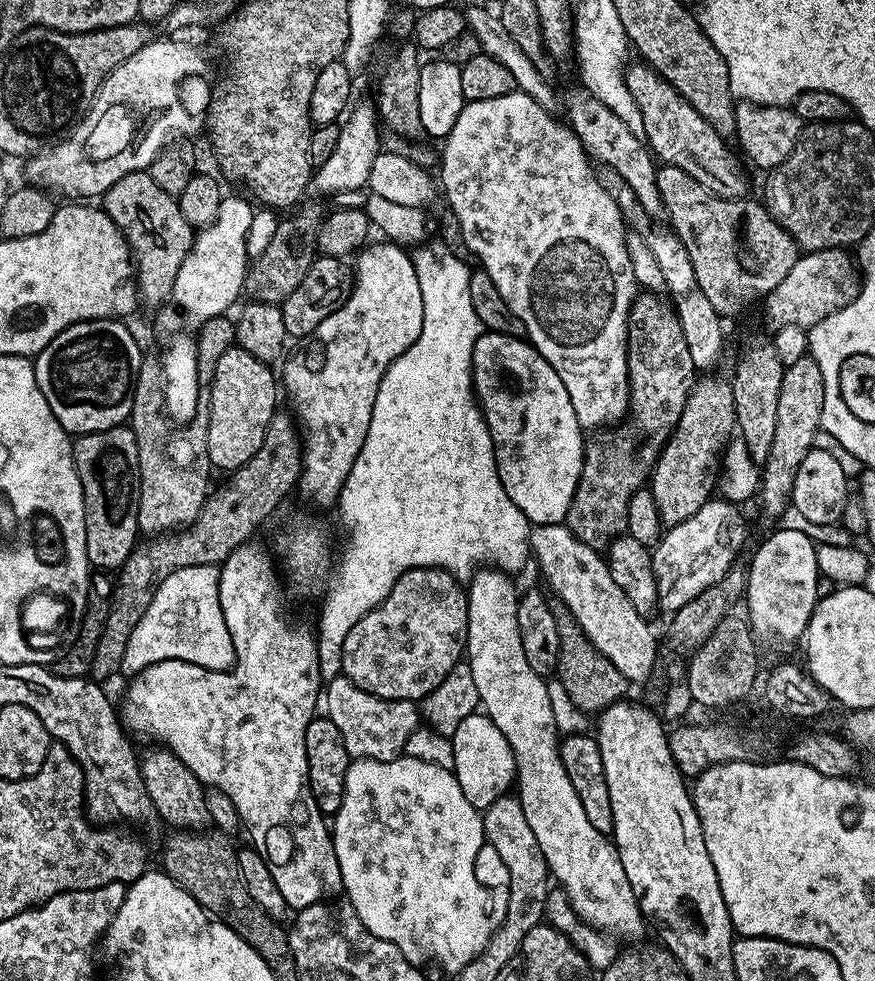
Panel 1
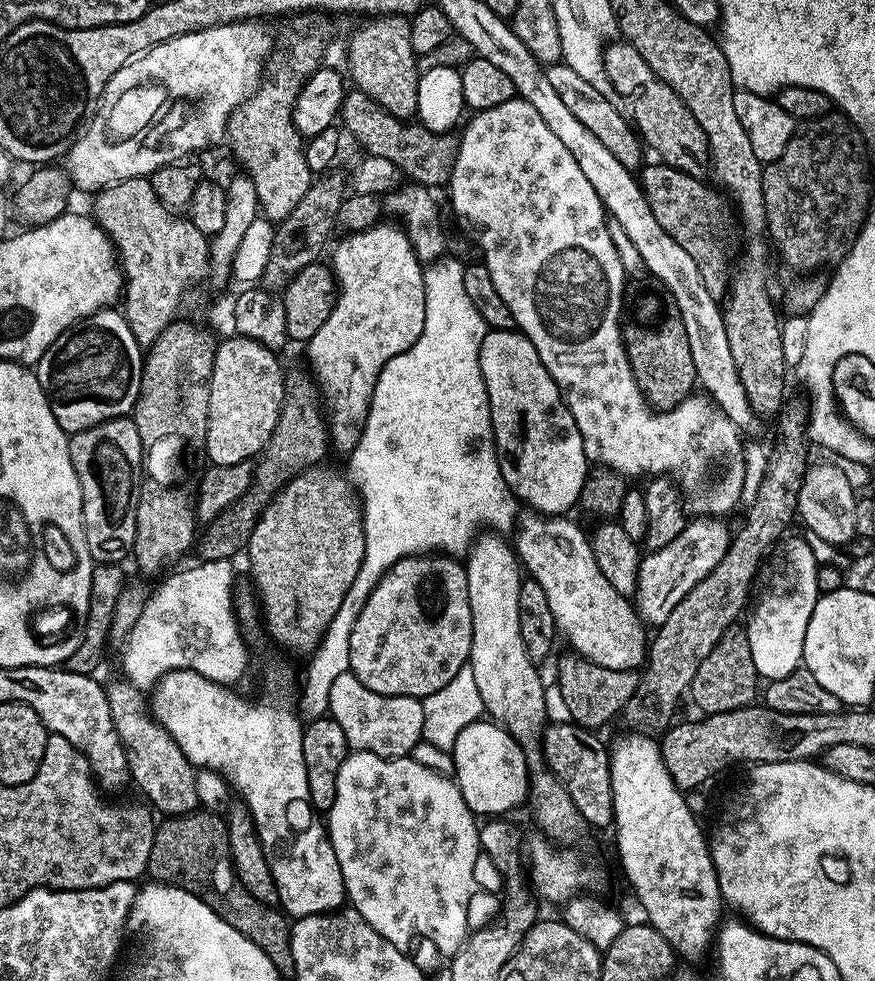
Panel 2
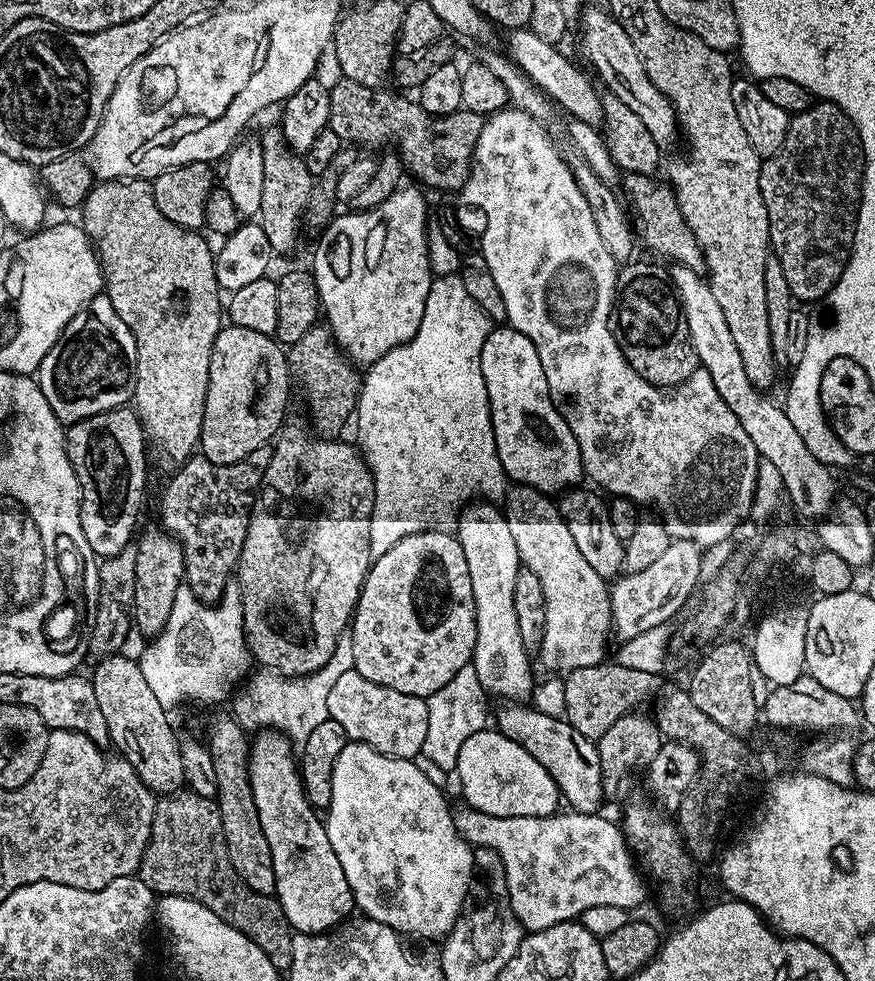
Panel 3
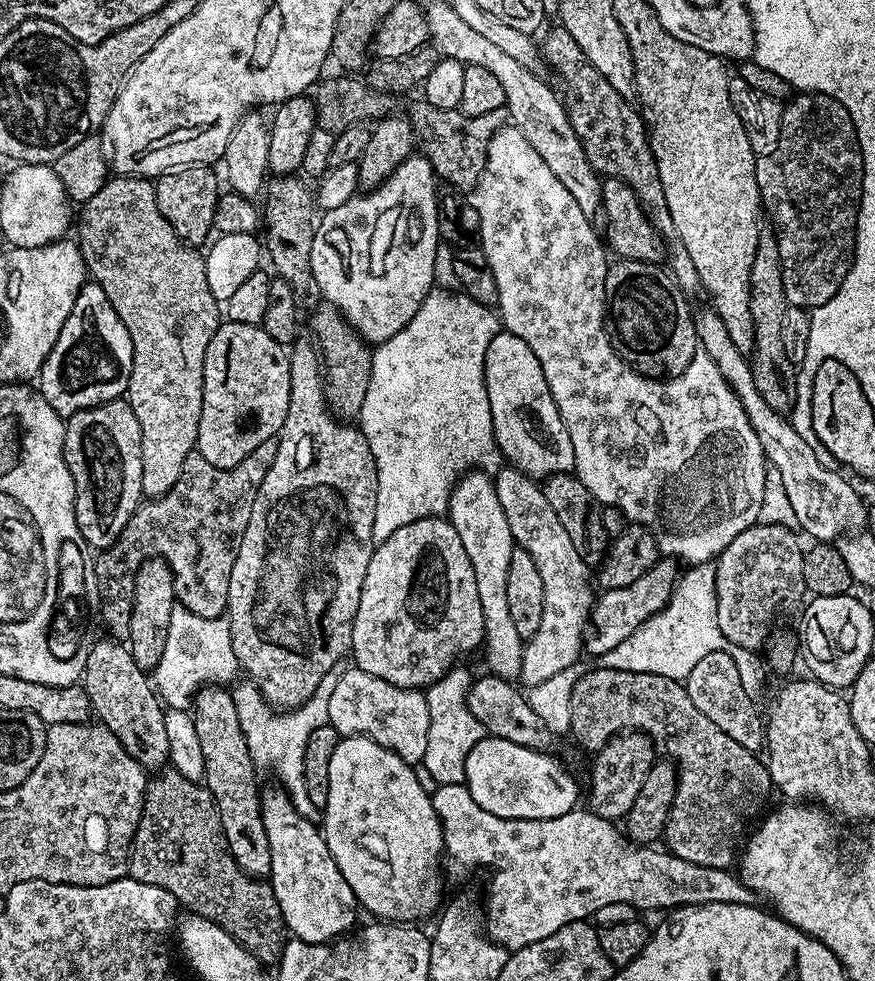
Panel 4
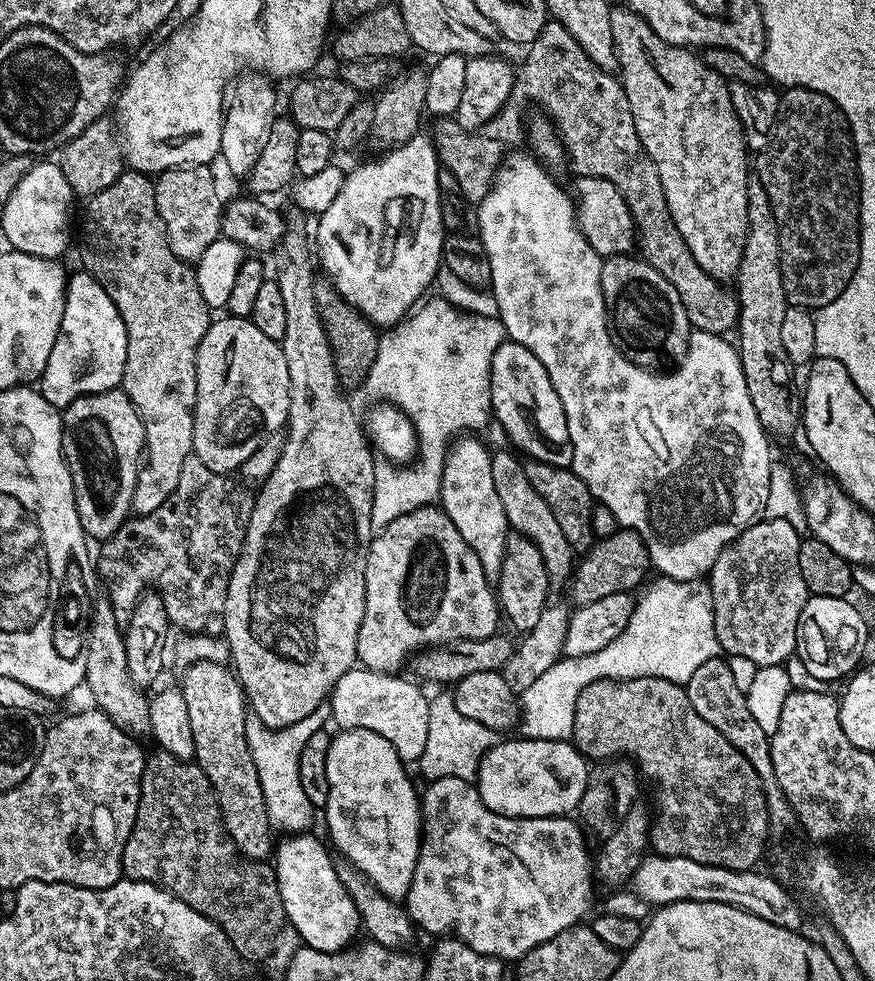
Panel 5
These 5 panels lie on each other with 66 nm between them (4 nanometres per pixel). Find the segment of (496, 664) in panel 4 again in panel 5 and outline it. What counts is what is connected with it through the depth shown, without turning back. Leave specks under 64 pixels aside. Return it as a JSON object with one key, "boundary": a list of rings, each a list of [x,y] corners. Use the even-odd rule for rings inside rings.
{"boundary":[[[464,434],[449,444],[442,470],[438,504],[444,509],[450,522],[458,526],[458,534],[462,534],[466,546],[470,546],[470,550],[478,554],[478,562],[482,562],[482,570],[488,581],[496,582],[500,579],[510,529],[506,510],[502,510],[502,501],[494,490],[494,477],[490,471],[490,448],[480,438],[476,434]]]}

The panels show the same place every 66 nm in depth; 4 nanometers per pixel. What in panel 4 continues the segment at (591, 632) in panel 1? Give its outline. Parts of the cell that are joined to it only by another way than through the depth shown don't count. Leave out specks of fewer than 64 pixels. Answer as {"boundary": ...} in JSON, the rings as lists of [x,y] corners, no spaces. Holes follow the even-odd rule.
{"boundary":[[[504,466],[495,473],[494,483],[506,522],[510,522],[513,541],[534,558],[534,566],[538,566],[538,574],[542,577],[542,622],[538,625],[538,634],[525,643],[518,677],[519,683],[531,690],[546,682],[546,678],[554,678],[554,674],[573,667],[577,663],[575,660],[582,656],[586,625],[594,603],[594,576],[588,573],[591,572],[589,564],[578,550],[574,550],[570,534],[566,534],[562,522],[558,522],[554,506],[546,502],[543,487],[533,477],[517,468]]]}

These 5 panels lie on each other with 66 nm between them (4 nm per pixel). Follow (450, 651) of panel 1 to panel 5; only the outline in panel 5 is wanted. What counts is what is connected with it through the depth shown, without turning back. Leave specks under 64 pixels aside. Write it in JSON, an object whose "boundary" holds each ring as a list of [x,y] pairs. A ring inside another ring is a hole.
{"boundary":[[[443,508],[410,510],[410,514],[394,518],[390,526],[373,535],[366,558],[366,606],[356,647],[357,661],[363,667],[396,674],[413,654],[423,649],[466,638],[490,638],[497,635],[499,624],[502,614],[497,593],[482,570],[482,562],[478,562],[478,554],[466,546],[458,526],[450,522]]]}

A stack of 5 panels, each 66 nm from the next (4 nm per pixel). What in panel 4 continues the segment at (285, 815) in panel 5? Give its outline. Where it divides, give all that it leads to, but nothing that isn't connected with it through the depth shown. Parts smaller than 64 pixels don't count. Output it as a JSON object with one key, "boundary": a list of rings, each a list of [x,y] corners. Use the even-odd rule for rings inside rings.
{"boundary":[[[343,663],[335,664],[330,674],[326,674],[326,678],[318,682],[318,690],[314,690],[314,694],[310,694],[306,702],[291,710],[277,710],[273,707],[266,699],[261,685],[251,678],[245,679],[245,684],[237,683],[231,689],[242,734],[246,734],[246,746],[250,746],[250,758],[255,762],[257,769],[269,768],[281,780],[277,781],[288,793],[298,814],[302,814],[310,821],[317,819],[318,809],[314,806],[314,802],[310,802],[310,794],[306,794],[304,781],[306,742],[310,742],[310,734],[314,734],[318,726],[329,724],[330,694],[334,694],[334,686],[338,686],[338,678],[342,678],[344,669]]]}

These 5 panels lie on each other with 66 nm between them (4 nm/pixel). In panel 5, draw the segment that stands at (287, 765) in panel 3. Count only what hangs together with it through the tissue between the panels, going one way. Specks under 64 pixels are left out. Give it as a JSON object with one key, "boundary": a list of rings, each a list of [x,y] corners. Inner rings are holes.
{"boundary":[[[292,834],[275,845],[276,885],[282,894],[284,919],[307,947],[319,952],[343,952],[357,939],[356,931],[361,931],[360,915],[352,895],[340,881],[338,864],[332,861],[333,853],[323,839],[320,841],[312,835]]]}

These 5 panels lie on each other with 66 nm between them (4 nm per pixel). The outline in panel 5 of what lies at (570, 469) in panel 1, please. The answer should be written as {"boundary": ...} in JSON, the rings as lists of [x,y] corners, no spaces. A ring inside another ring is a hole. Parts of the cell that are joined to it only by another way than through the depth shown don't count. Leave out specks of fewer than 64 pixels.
{"boundary":[[[505,339],[498,350],[494,350],[490,366],[490,394],[495,423],[500,423],[501,430],[512,439],[513,449],[550,466],[567,468],[571,465],[572,443],[562,402],[558,402],[550,374],[546,374],[542,362],[538,362],[526,346]]]}

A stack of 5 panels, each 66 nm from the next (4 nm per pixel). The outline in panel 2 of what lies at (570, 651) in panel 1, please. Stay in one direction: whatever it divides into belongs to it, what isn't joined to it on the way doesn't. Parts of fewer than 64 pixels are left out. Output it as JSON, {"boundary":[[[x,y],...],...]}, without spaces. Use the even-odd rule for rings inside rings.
{"boundary":[[[567,654],[560,660],[556,668],[556,684],[560,687],[560,700],[569,712],[571,723],[581,724],[583,728],[600,730],[607,720],[612,720],[621,715],[626,702],[634,694],[640,684],[640,676],[610,670],[606,666],[598,666],[593,660],[585,656]]]}

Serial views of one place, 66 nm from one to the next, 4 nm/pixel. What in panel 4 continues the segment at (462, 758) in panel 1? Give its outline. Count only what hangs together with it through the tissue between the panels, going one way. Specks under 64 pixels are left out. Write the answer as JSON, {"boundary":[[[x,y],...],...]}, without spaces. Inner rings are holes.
{"boundary":[[[485,735],[466,758],[464,783],[468,785],[470,798],[474,798],[482,810],[490,810],[490,814],[507,820],[545,820],[573,811],[577,807],[576,799],[579,796],[581,799],[582,788],[554,757],[548,755],[552,754],[518,746],[518,742],[506,738]]]}

